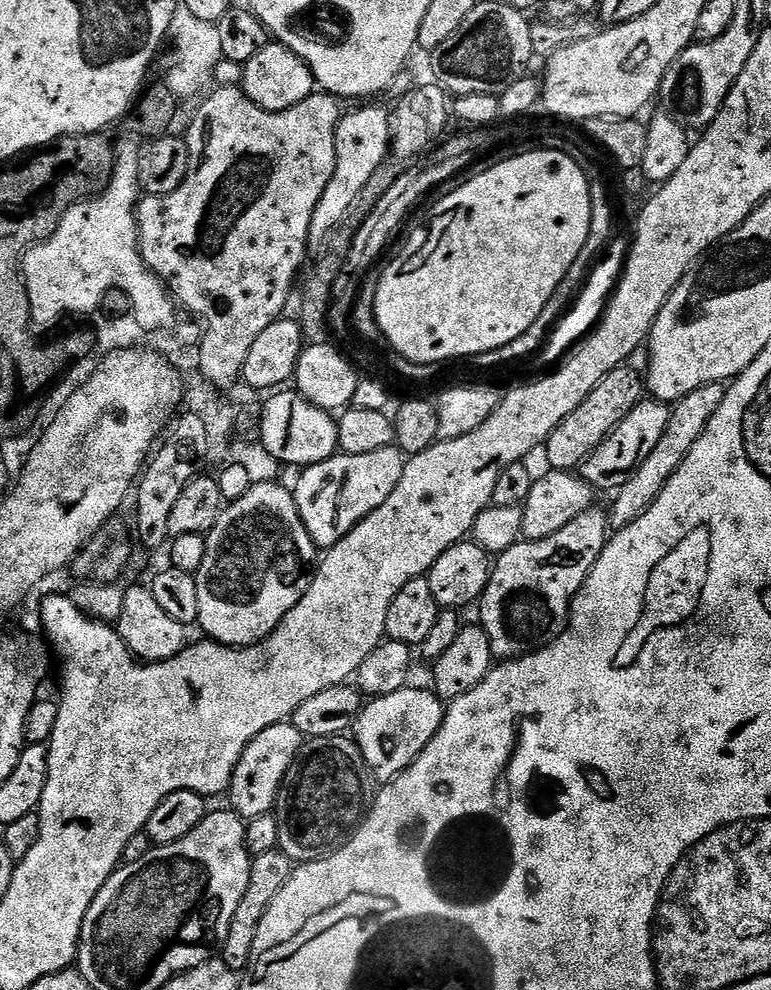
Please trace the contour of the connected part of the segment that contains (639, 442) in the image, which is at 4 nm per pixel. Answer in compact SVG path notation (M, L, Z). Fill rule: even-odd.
M651 398L641 399L640 404L634 406L634 410L630 410L630 414L618 422L614 431L580 463L580 479L586 481L593 490L600 491L601 488L611 493L621 488L636 473L638 466L642 466L642 462L654 454L654 446L658 446L662 434L666 434L666 426L670 426L671 414L671 407L665 403Z

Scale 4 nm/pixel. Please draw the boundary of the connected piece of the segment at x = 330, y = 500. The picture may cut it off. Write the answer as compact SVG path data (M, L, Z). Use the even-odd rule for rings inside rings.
M393 446L370 450L370 454L337 454L321 464L307 465L294 483L294 495L298 514L317 549L333 548L358 522L378 510L378 506L394 494L394 486L402 482L405 463L404 453Z

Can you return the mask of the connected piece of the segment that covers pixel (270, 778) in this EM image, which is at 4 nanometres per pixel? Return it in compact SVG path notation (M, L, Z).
M290 722L275 724L262 730L262 734L258 734L258 738L254 738L250 746L246 746L236 767L236 773L232 775L231 811L238 813L245 821L272 812L276 806L276 796L280 792L280 787L284 785L286 774L295 762L301 747L300 732Z

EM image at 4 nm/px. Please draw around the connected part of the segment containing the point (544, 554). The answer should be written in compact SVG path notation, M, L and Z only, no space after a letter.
M593 506L578 514L574 522L562 526L558 534L541 540L521 539L495 557L492 576L478 605L481 608L479 627L490 638L492 655L497 661L527 656L564 633L572 599L586 582L609 539L609 513Z

